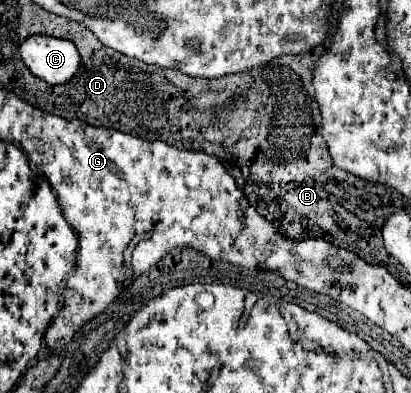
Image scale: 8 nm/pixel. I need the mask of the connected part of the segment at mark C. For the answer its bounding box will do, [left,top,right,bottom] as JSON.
[19,35,81,85]

